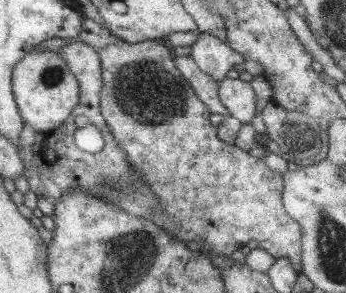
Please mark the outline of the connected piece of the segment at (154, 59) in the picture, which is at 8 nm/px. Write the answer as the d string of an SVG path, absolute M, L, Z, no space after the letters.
M86 17L81 20L76 40L91 46L98 55L102 81L100 114L131 170L145 180L147 188L155 196L157 209L151 214L151 221L187 245L194 240L203 240L204 252L218 256L230 257L246 242L254 240L256 247L275 259L289 258L294 270L300 272L301 230L284 210L282 175L268 169L263 159L256 159L235 144L228 145L217 137L217 128L208 121L210 112L175 67L171 47L154 38L128 44Z

